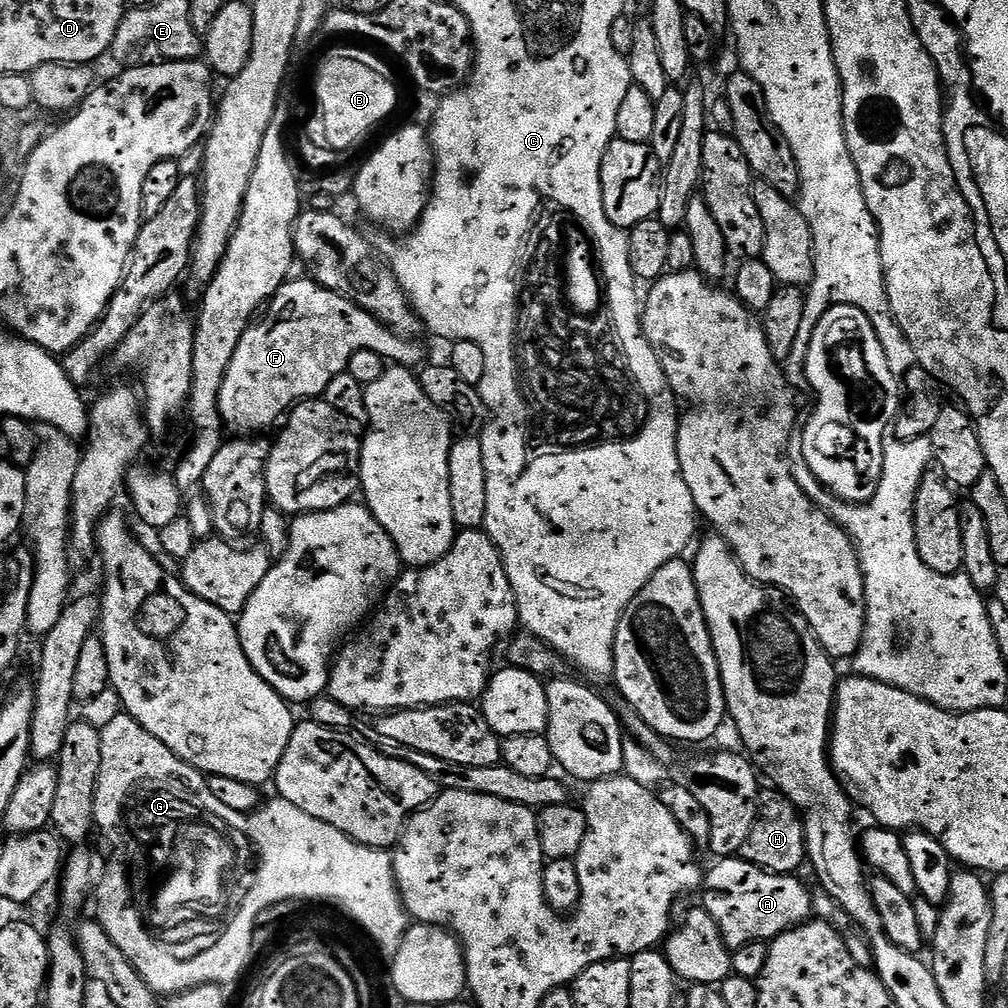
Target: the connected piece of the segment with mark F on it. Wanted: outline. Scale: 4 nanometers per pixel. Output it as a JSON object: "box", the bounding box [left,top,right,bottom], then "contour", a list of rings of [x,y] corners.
{"box":[220,278,425,433],"contour":[[[297,278],[289,279],[276,291],[276,295],[272,297],[270,303],[267,305],[266,311],[263,313],[263,316],[265,315],[264,321],[262,321],[262,316],[259,322],[253,323],[248,327],[246,334],[242,334],[242,342],[238,342],[238,350],[234,350],[234,358],[230,358],[230,370],[226,370],[226,378],[222,382],[222,390],[220,391],[220,416],[231,431],[232,428],[236,431],[233,433],[263,433],[260,432],[263,428],[270,427],[276,419],[279,421],[297,402],[323,397],[326,386],[330,386],[330,378],[334,378],[338,374],[345,372],[350,358],[354,358],[354,354],[358,354],[358,350],[374,350],[374,354],[378,354],[384,361],[391,362],[393,365],[409,370],[419,369],[421,365],[425,363],[424,348],[419,344],[421,342],[419,339],[399,336],[394,330],[387,328],[381,320],[374,318],[366,310],[362,310],[353,300],[347,300],[346,297],[339,296],[337,292],[332,292],[329,288],[323,288],[321,284],[317,284],[316,281],[311,278],[303,278],[304,280],[296,279]]]}

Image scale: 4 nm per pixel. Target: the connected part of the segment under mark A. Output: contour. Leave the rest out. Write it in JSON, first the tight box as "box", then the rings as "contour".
{"box":[702,858,813,950],"contour":[[[720,858],[715,863],[702,880],[702,906],[718,924],[729,950],[759,940],[771,942],[787,928],[797,928],[813,915],[812,892],[795,875],[766,872],[739,858]]]}

